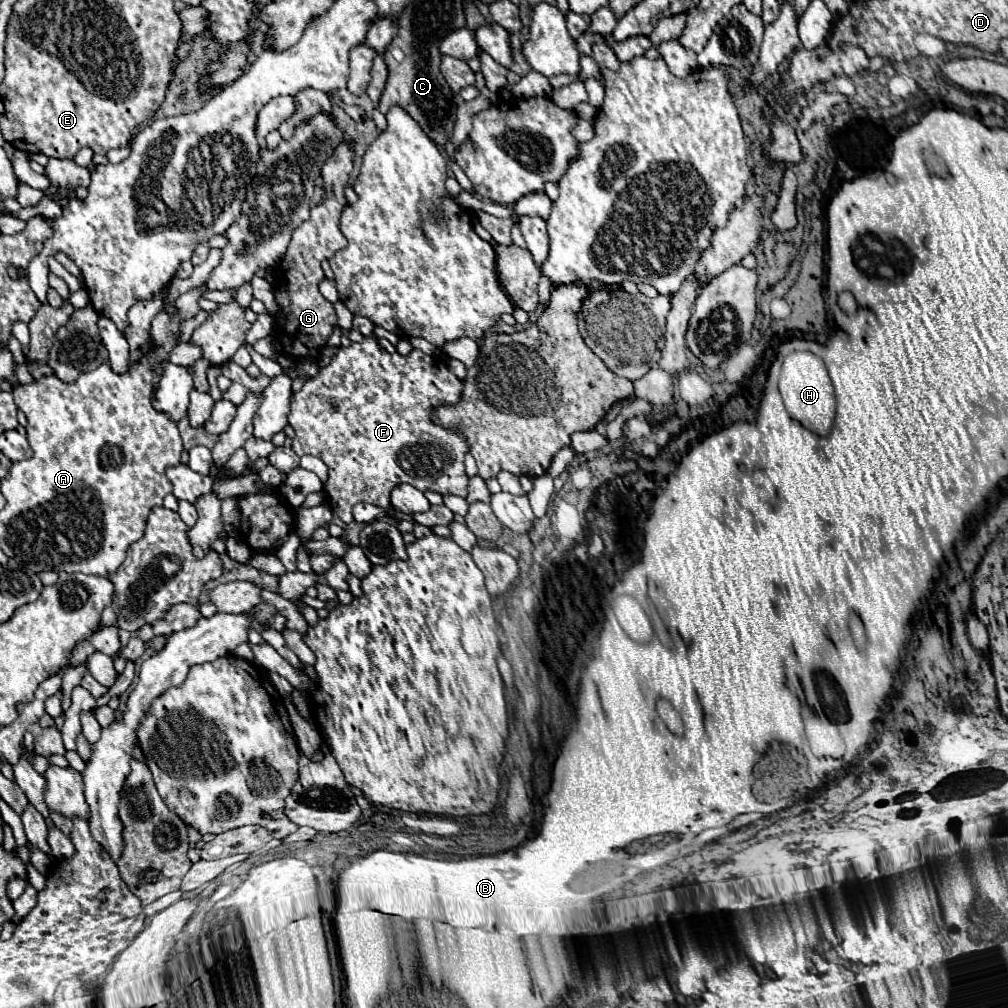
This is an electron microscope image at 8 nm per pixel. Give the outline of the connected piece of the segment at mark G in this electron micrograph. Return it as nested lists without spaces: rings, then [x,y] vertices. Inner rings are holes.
[[[344,142],[336,148],[332,158],[322,166],[326,196],[320,204],[312,206],[310,220],[302,222],[292,232],[292,240],[288,244],[286,256],[274,272],[272,290],[276,296],[276,304],[284,314],[282,318],[276,320],[276,340],[280,344],[280,350],[284,354],[290,354],[294,360],[316,358],[320,354],[320,348],[328,342],[332,328],[336,324],[334,304],[320,294],[318,284],[324,280],[324,272],[320,264],[324,260],[330,260],[334,252],[346,246],[346,238],[340,232],[340,216],[346,206],[344,186],[348,182],[348,172],[352,172],[352,158],[354,156],[348,144]]]

